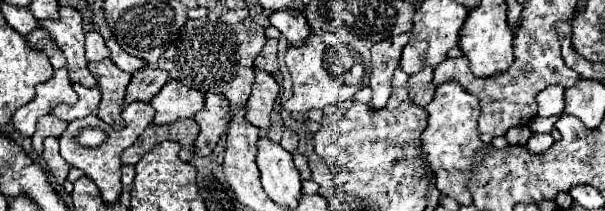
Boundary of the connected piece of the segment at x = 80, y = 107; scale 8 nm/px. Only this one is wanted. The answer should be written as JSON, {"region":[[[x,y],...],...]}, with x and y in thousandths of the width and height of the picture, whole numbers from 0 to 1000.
{"region":[[[122,398],[122,427],[129,445],[129,483],[119,493],[119,502],[93,502],[83,540],[106,569],[106,578],[119,578],[119,569],[129,569],[129,559],[142,559],[145,540],[159,531],[162,493],[165,493],[165,436],[162,417],[139,417],[132,398]]]}

